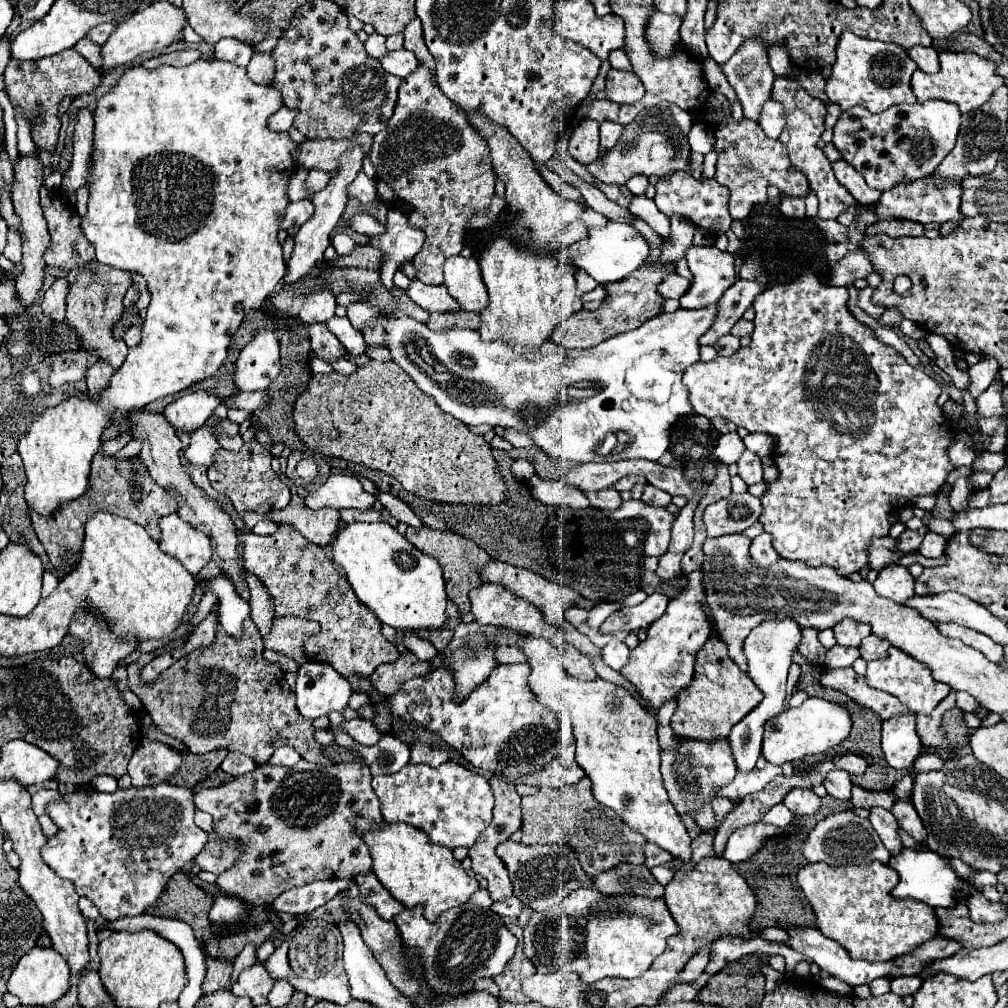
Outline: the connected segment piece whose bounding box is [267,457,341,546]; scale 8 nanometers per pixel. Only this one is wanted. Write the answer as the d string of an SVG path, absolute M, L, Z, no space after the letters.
M274 457L271 466L279 478L290 488L291 502L281 510L269 512L267 518L277 524L285 522L285 524L295 526L297 532L305 534L305 538L317 546L331 544L339 530L339 524L341 524L339 510L337 508L311 510L311 508L303 506L303 500L299 498L296 486L281 472L279 459Z

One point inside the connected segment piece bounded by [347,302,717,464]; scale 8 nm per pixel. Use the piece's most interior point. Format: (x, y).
(637, 388)

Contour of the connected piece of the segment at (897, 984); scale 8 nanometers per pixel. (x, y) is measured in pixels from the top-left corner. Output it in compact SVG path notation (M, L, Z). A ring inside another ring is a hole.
M899 976L891 980L891 992L897 996L911 996L919 990L919 986L923 984L923 980L919 976Z

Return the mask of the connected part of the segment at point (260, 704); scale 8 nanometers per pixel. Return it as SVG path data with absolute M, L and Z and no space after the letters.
M247 620L245 632L241 640L227 636L221 628L217 628L217 640L211 648L199 648L175 662L167 672L159 674L153 684L139 682L141 668L137 664L127 666L129 672L129 688L141 698L147 714L153 718L157 728L177 740L181 740L189 752L205 754L215 748L227 748L233 752L241 752L255 760L255 764L267 764L273 750L279 746L293 746L299 754L309 762L332 766L333 763L321 754L321 746L313 740L315 728L311 720L303 718L295 706L295 694L291 692L289 684L283 678L283 672L277 664L265 662L263 654L263 640L257 626Z

